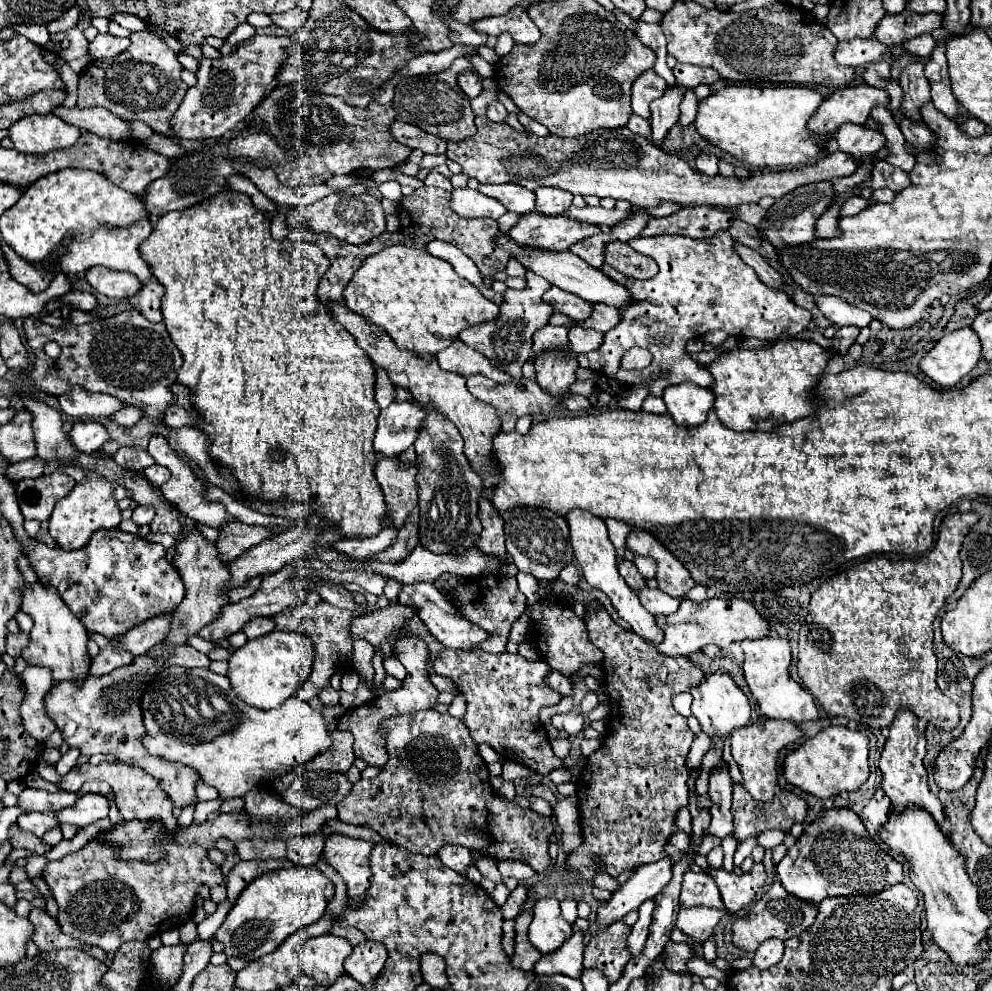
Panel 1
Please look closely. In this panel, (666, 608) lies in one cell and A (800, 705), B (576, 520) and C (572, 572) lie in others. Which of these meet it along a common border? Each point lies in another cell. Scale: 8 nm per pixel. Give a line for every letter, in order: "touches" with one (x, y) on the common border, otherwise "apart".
A: apart
B: touches (644, 606)
C: apart

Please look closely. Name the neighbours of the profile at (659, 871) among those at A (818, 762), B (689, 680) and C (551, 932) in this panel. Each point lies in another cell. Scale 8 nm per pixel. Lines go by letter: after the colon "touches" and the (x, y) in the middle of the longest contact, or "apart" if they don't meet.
A: apart
B: touches (651, 862)
C: apart

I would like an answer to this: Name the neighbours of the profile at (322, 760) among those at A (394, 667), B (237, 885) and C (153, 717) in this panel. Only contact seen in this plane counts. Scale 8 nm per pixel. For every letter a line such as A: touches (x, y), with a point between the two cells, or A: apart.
A: apart
B: apart
C: touches (321, 752)

